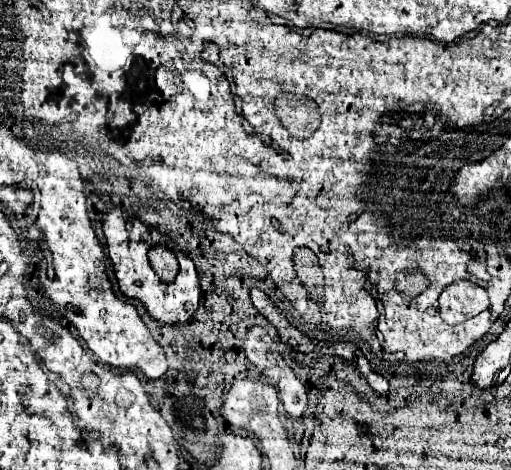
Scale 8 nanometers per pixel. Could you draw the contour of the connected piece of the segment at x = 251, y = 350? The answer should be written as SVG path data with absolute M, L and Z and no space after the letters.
M254 326L244 342L246 358L266 376L268 384L278 390L278 398L284 406L284 412L290 418L300 418L306 410L306 388L296 378L294 370L286 364L278 352L276 342L268 336L262 326Z

